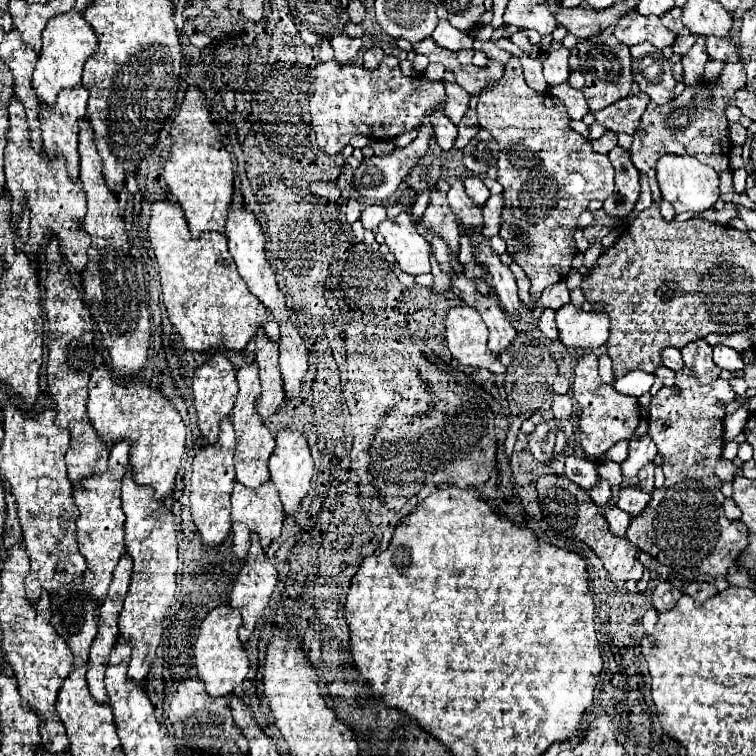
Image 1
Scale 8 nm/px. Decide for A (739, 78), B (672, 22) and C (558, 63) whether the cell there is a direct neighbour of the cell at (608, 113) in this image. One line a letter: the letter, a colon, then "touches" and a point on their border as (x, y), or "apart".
A: touches (641, 117)
B: apart
C: apart

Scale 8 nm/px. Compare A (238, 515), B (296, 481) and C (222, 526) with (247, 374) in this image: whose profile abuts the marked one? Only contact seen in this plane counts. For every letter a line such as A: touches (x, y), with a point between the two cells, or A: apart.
A: touches (249, 486)
B: touches (269, 457)
C: touches (235, 446)

